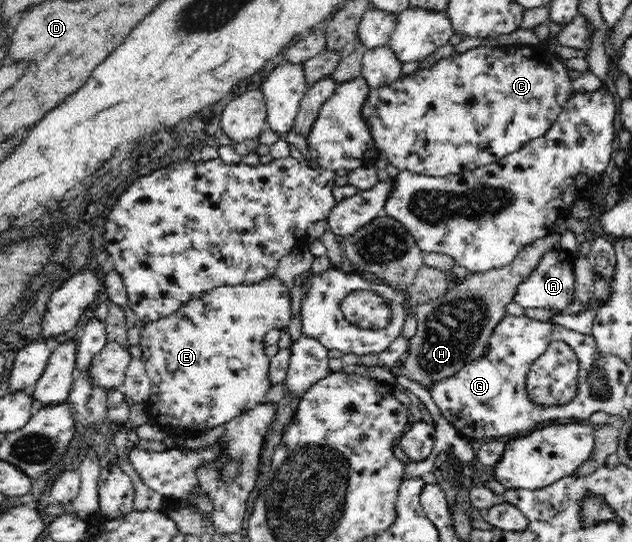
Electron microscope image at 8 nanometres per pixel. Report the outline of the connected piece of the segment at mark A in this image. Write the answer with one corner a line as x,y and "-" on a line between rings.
551,250
541,256
538,264
535,265
534,272
529,274
517,284
517,292
513,294
513,302
525,308
547,308
553,311
553,314
564,314
567,306
574,301
575,277
573,264
561,260
563,251

